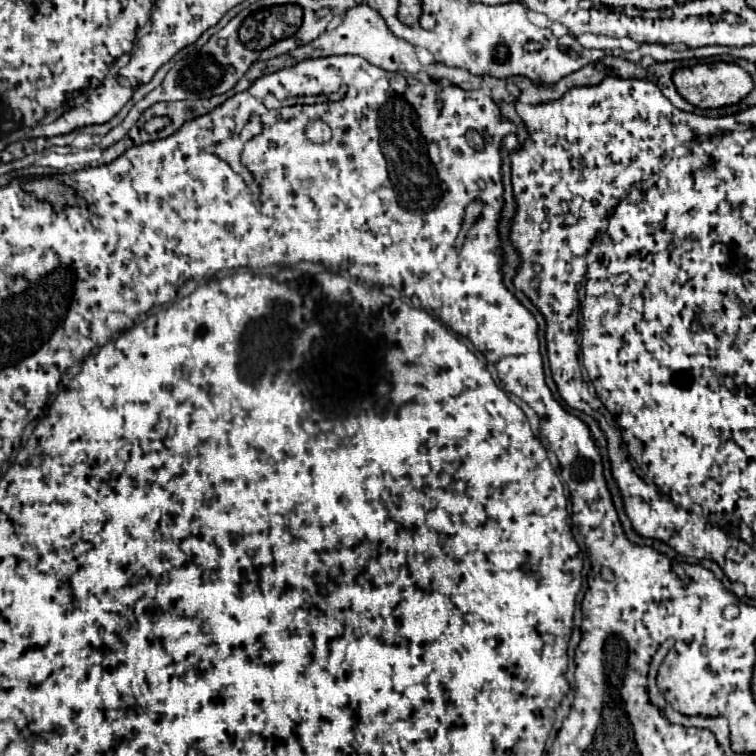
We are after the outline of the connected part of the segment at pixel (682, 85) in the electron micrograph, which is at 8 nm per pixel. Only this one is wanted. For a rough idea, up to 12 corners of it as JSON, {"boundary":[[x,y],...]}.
{"boundary":[[735,63],[675,69],[679,95],[701,109],[739,103],[751,77]]}

